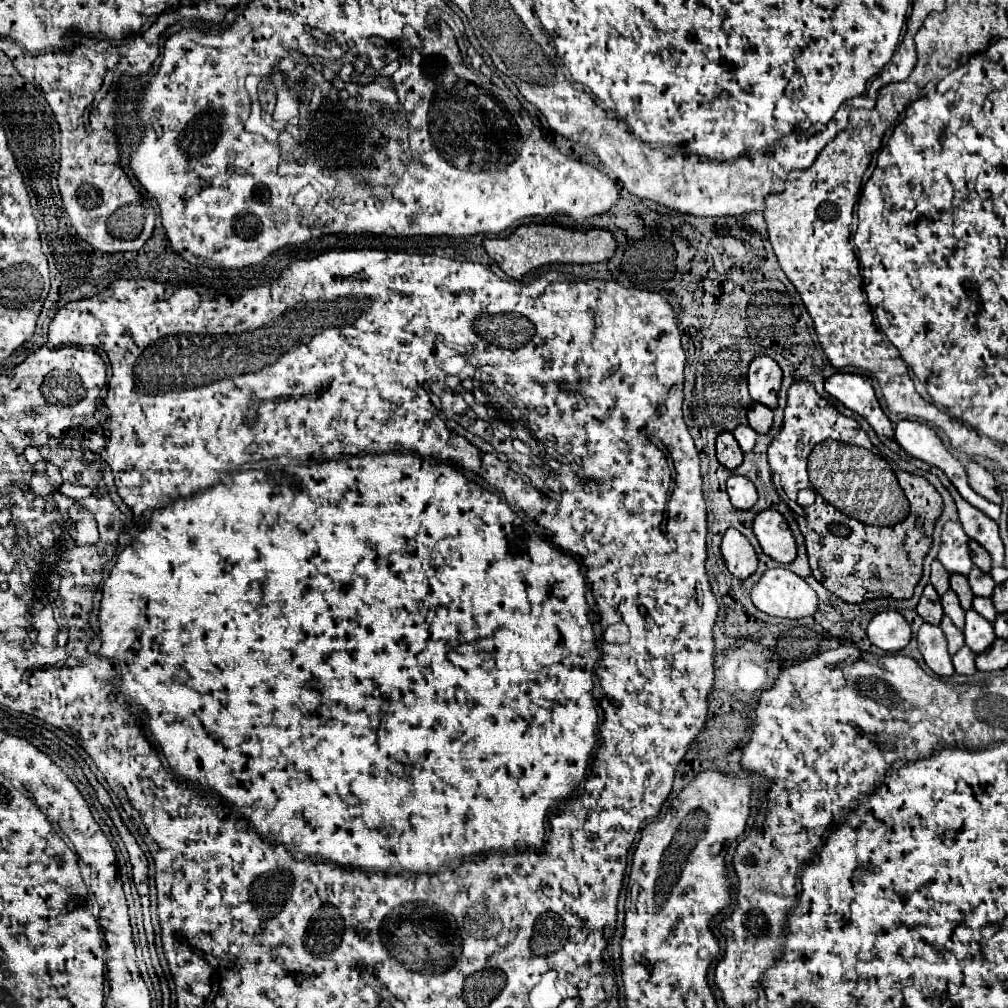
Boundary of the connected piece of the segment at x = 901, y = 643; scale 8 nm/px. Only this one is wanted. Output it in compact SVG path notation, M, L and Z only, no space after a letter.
M885 610L873 616L873 620L867 626L867 634L869 634L869 640L881 650L897 652L909 644L911 626L899 612Z

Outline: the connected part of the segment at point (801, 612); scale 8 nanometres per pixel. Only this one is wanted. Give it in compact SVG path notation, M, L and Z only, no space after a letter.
M787 568L765 570L751 590L757 610L779 618L805 618L817 610L817 596L809 584Z

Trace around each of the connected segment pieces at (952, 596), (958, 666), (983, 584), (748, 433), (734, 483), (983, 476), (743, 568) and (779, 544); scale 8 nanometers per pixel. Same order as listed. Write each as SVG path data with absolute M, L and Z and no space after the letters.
M951 590L945 592L945 594L941 596L941 604L943 604L945 614L953 620L953 624L955 624L957 628L963 628L963 624L965 624L965 610L961 608L957 594L951 592Z
M963 646L955 656L953 656L953 666L957 674L975 674L975 652L969 646Z
M973 566L973 570L969 572L969 584L971 584L971 590L975 596L983 596L983 598L989 598L993 594L993 588L995 588L995 582L991 578L991 574L979 570L977 566Z
M737 426L735 430L733 430L733 436L735 436L735 440L737 440L737 444L739 444L739 448L743 450L743 452L749 452L753 446L755 446L755 438L757 438L757 432L753 432L753 428L749 428L749 426Z
M733 474L727 480L727 494L731 498L731 504L741 510L747 510L757 502L757 490L749 480L745 480L745 476L739 474Z
M969 462L967 464L967 476L969 476L969 484L971 488L981 494L983 498L989 498L995 504L1001 504L1001 494L997 490L997 484L993 480L993 476L977 462Z
M729 528L721 540L721 556L725 560L727 570L735 576L735 578L747 578L749 574L755 572L759 560L757 554L753 550L753 546L749 544L749 540L737 532L735 528Z
M763 510L753 520L753 534L759 540L763 552L781 564L795 560L795 540L785 524L785 518L777 510Z

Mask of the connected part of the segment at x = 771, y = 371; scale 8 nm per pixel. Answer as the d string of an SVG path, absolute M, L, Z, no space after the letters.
M765 354L755 356L749 362L747 370L747 384L751 398L769 408L777 408L777 392L781 388L781 376L783 372L773 358Z

